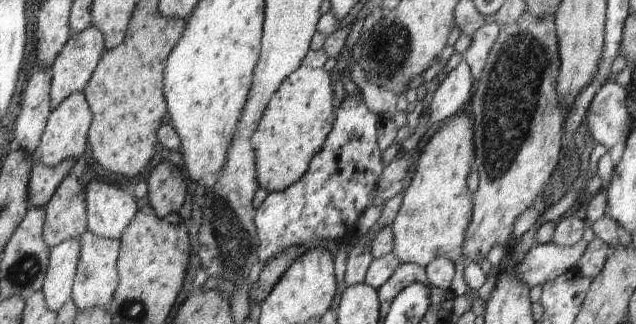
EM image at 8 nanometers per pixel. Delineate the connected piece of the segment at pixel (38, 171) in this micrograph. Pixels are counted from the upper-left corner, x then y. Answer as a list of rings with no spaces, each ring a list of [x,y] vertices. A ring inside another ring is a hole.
[[[38,159],[29,173],[28,205],[30,208],[44,208],[55,194],[60,182],[70,173],[76,160],[67,159],[57,166],[47,166]]]

